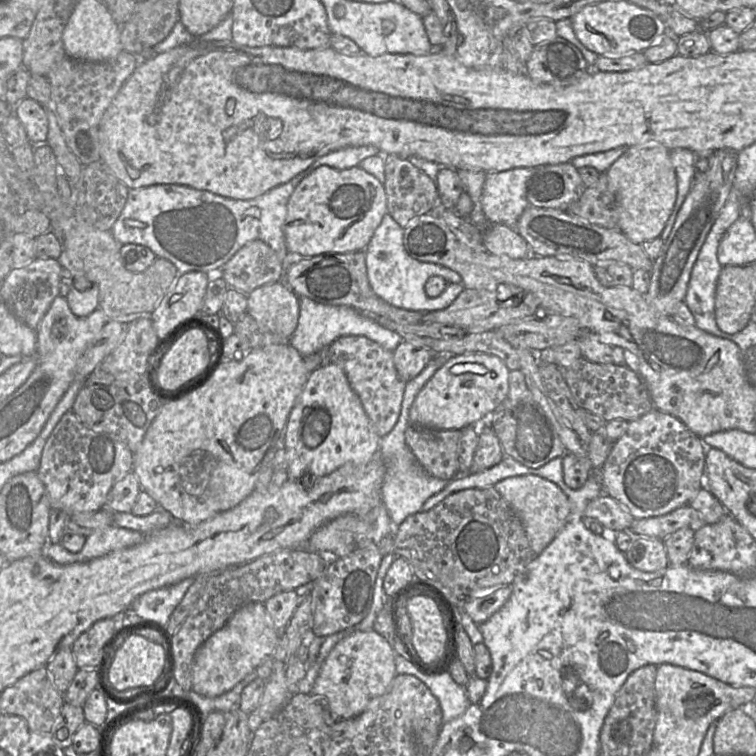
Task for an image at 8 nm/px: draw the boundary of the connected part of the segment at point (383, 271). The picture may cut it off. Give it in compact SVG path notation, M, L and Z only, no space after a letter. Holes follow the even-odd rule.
M386 213L364 250L371 289L386 303L404 310L428 313L447 308L464 290L462 278L445 266L420 262L409 256L404 248L403 235L404 228ZM432 276L440 276L448 283L445 290L435 298L425 293L425 284Z

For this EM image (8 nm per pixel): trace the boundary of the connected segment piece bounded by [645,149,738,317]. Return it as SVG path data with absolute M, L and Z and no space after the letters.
M719 149L711 153L707 159L708 171L693 182L669 237L664 242L659 256L653 260L649 288L645 296L650 306L664 316L671 317L675 308L684 301L699 251L734 184L738 152L731 149Z

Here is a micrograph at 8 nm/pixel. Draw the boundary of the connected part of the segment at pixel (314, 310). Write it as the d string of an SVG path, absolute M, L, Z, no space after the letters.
M299 297L298 325L289 338L289 343L302 356L323 352L336 339L350 335L365 336L390 351L394 351L403 341L399 334L384 328L373 318L351 307L325 305L317 303L307 297Z

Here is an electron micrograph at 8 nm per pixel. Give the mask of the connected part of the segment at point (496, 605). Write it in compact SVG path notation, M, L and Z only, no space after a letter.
M511 585L479 590L469 597L462 611L467 613L476 624L482 624L507 602L511 593Z

